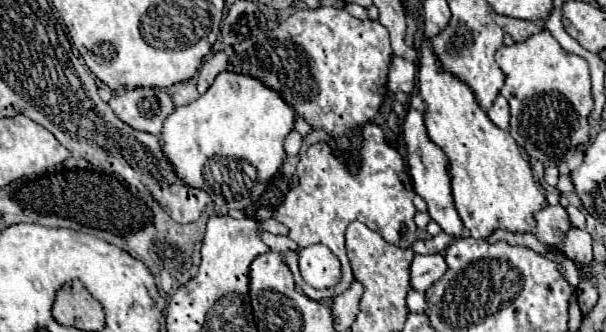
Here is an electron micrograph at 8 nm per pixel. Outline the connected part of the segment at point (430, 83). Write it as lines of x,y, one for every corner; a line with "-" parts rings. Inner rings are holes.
427,39
423,43
419,63
421,63
419,65
419,93
423,95
423,99
427,103
425,127
427,127
431,141
437,143
451,159
451,185
453,185
455,207
457,207
457,213
459,213
463,225
471,231
471,237
477,239
477,233
481,233
479,237
487,239
495,229
507,229
513,233
515,231
517,233
535,231
533,213
539,207
545,207
547,201
545,201
543,189
535,183
527,155
519,149
519,145
507,131
501,131
499,127
495,127
491,123
487,113
477,105
471,89
463,81
455,79
451,73
441,71
437,67
437,59
435,59
433,51
429,49

